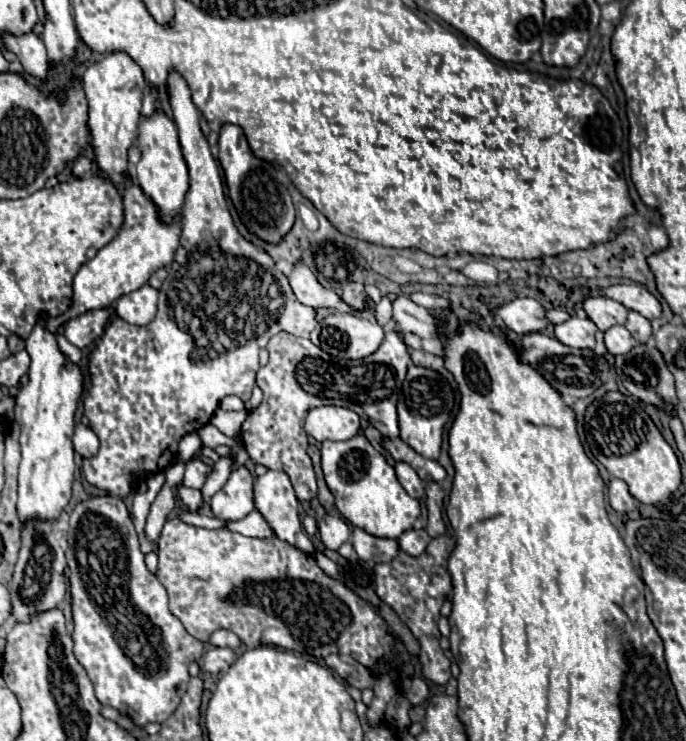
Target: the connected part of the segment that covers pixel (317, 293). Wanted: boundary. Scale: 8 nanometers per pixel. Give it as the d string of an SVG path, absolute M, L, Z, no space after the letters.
M304 264L294 266L292 276L290 276L290 286L292 286L298 302L302 302L304 306L310 306L314 310L330 308L330 310L338 310L338 312L356 312L334 290L324 288Z

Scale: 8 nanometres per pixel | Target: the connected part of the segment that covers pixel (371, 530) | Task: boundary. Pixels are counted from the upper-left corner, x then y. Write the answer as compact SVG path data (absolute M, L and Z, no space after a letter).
M362 434L346 442L322 442L320 452L326 484L336 498L336 508L348 522L366 530L368 534L392 540L412 528L420 516L418 500L406 494L394 468Z

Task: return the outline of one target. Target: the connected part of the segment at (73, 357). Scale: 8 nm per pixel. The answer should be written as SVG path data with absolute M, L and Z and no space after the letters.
M56 334L56 340L58 340L58 348L60 348L60 352L70 360L70 362L80 362L82 360L82 352L76 348L76 346L72 346L62 334Z

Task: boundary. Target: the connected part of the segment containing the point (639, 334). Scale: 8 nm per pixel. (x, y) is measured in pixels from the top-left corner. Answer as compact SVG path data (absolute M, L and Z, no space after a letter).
M630 310L630 312L628 312L628 320L626 320L626 324L624 324L624 326L630 330L630 334L632 334L638 342L646 342L646 340L650 338L650 334L652 334L650 320L648 320L648 318L644 318L642 314L634 312L634 310Z

